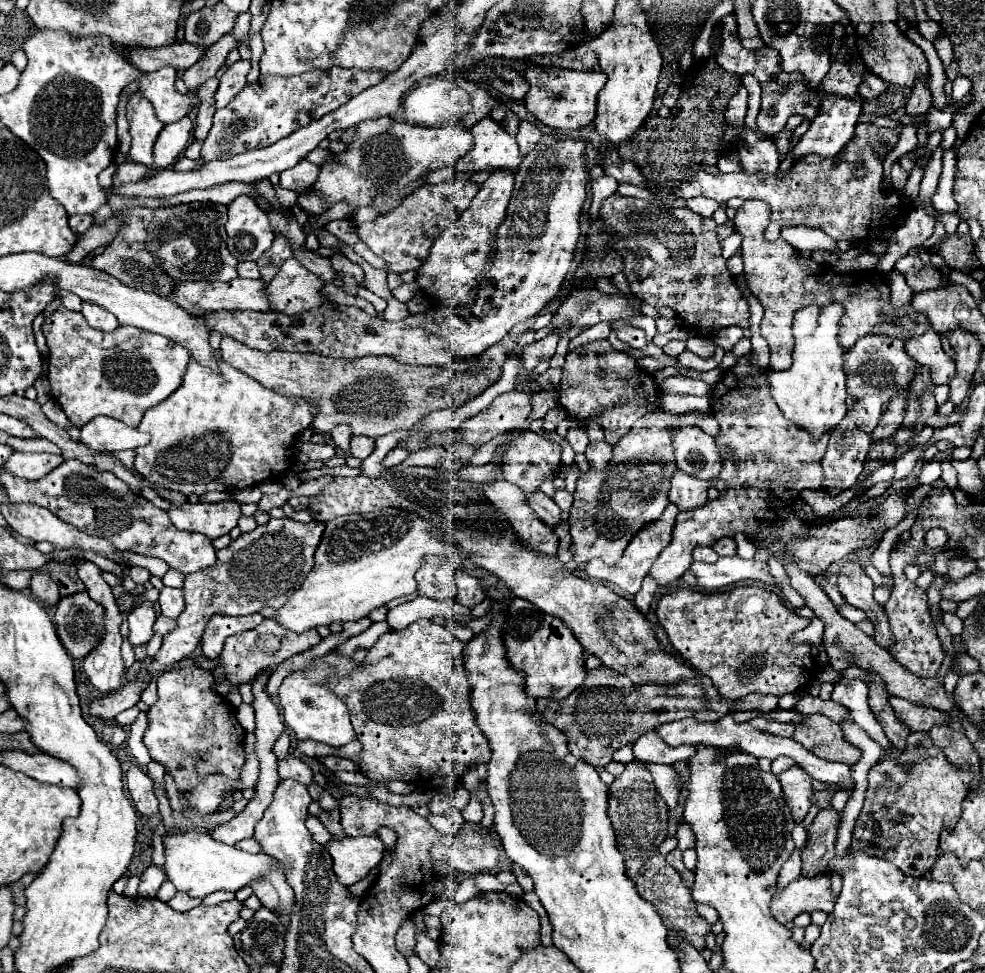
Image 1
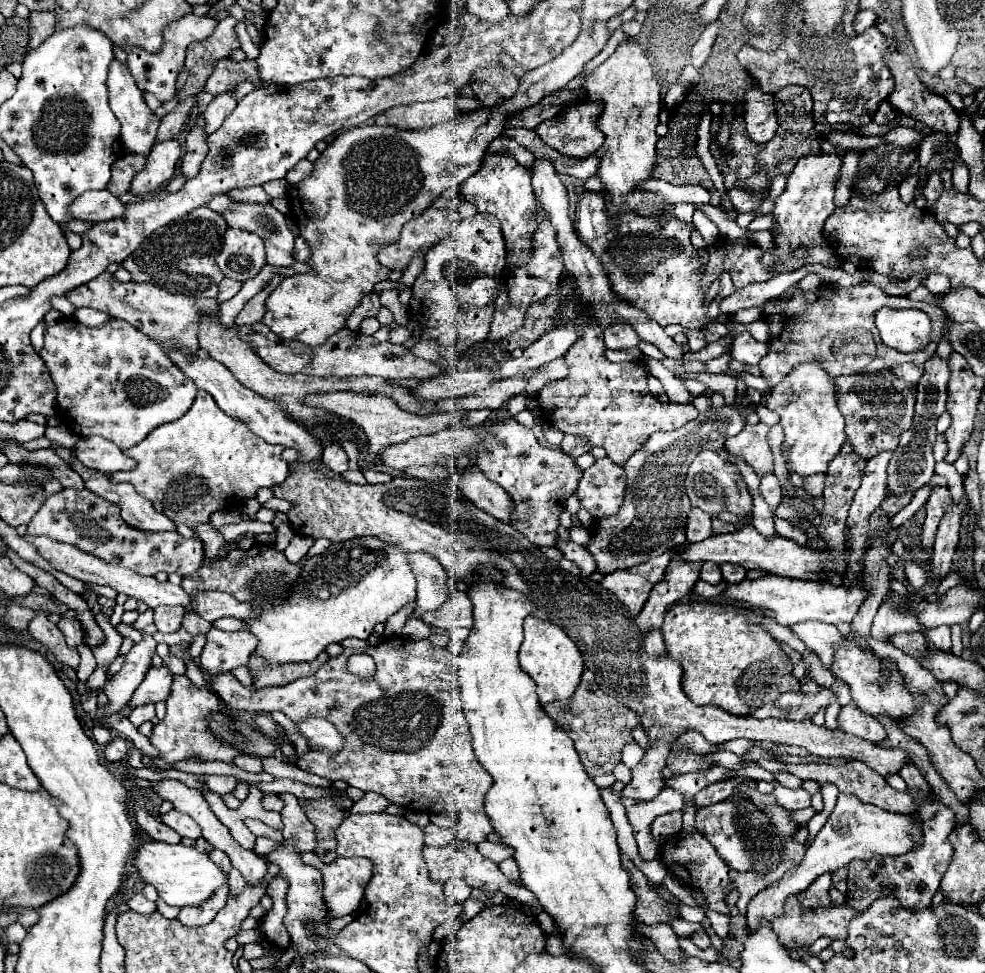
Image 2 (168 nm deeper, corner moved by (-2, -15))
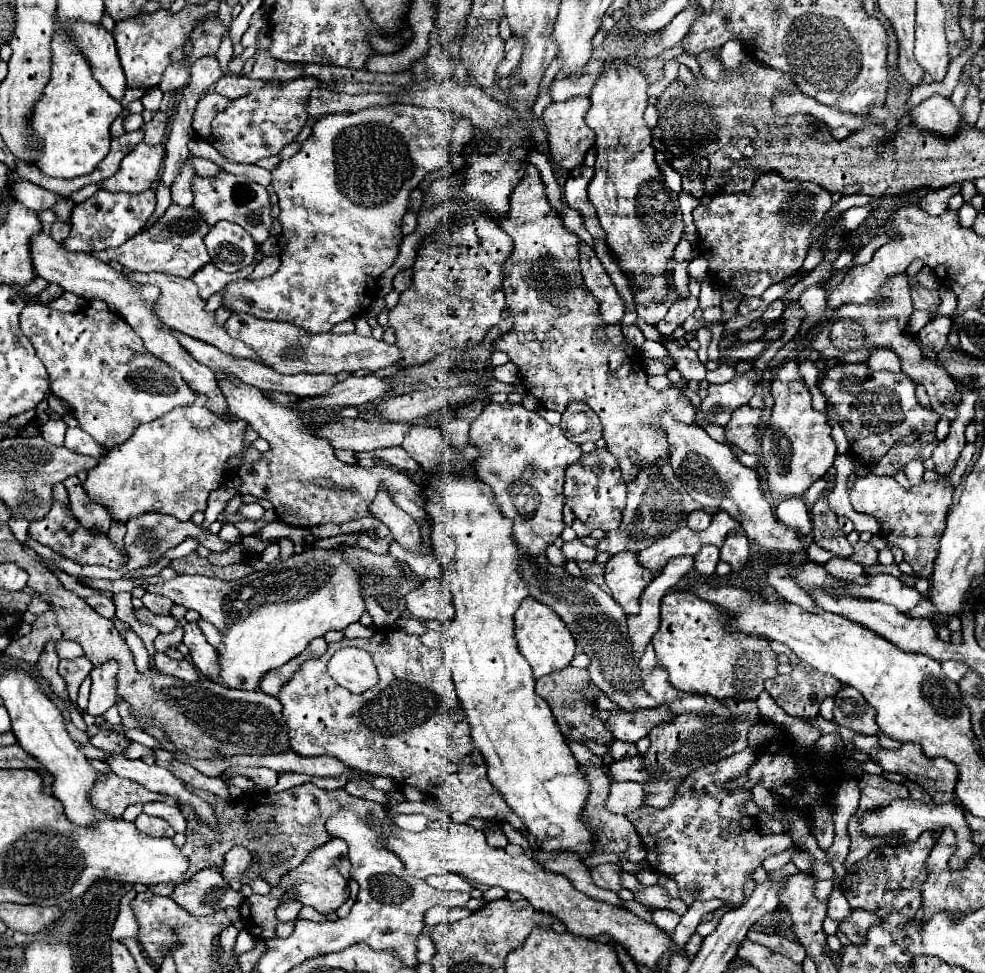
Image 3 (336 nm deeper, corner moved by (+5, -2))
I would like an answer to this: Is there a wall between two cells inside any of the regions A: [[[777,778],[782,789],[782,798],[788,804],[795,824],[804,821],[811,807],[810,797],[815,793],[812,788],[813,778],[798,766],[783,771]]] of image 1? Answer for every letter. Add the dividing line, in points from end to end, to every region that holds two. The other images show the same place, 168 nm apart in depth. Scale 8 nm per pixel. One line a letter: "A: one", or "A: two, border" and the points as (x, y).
A: one

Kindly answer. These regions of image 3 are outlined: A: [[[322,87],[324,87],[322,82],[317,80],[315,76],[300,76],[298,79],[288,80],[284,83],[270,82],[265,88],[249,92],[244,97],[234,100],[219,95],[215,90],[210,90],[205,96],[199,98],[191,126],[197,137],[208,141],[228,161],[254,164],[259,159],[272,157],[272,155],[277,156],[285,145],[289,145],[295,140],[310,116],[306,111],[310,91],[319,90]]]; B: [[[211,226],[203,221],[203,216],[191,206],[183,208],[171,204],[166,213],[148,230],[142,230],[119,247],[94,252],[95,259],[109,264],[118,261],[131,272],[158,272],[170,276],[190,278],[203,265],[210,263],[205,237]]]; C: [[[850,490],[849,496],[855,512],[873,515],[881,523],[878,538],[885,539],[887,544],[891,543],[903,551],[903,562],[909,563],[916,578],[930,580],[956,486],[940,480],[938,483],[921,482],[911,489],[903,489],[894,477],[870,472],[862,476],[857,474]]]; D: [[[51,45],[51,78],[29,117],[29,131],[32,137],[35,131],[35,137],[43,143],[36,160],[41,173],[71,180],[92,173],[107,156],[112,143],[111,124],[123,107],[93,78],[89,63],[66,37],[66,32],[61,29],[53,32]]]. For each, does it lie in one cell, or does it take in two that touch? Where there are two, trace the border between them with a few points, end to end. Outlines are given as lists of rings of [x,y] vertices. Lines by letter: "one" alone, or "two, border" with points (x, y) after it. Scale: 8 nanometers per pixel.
A: two, border (230, 100), (226, 107), (211, 122), (208, 140)
B: one
C: one
D: one

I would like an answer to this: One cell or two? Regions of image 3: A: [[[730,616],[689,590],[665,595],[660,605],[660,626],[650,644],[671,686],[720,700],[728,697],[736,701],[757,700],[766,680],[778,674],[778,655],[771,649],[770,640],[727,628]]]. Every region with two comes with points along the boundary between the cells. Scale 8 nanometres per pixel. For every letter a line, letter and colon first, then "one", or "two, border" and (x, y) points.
A: one

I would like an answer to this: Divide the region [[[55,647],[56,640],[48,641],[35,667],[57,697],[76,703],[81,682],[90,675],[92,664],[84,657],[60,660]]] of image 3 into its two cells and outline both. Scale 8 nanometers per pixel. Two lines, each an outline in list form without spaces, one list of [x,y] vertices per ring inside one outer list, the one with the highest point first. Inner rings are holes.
[[[56,640],[48,641],[35,667],[41,678],[45,680],[47,687],[50,687],[57,697],[69,700],[65,680],[58,675],[60,658],[55,652],[55,647]]]
[[[84,657],[60,660],[58,675],[65,680],[69,700],[76,703],[81,682],[90,675],[92,664]]]

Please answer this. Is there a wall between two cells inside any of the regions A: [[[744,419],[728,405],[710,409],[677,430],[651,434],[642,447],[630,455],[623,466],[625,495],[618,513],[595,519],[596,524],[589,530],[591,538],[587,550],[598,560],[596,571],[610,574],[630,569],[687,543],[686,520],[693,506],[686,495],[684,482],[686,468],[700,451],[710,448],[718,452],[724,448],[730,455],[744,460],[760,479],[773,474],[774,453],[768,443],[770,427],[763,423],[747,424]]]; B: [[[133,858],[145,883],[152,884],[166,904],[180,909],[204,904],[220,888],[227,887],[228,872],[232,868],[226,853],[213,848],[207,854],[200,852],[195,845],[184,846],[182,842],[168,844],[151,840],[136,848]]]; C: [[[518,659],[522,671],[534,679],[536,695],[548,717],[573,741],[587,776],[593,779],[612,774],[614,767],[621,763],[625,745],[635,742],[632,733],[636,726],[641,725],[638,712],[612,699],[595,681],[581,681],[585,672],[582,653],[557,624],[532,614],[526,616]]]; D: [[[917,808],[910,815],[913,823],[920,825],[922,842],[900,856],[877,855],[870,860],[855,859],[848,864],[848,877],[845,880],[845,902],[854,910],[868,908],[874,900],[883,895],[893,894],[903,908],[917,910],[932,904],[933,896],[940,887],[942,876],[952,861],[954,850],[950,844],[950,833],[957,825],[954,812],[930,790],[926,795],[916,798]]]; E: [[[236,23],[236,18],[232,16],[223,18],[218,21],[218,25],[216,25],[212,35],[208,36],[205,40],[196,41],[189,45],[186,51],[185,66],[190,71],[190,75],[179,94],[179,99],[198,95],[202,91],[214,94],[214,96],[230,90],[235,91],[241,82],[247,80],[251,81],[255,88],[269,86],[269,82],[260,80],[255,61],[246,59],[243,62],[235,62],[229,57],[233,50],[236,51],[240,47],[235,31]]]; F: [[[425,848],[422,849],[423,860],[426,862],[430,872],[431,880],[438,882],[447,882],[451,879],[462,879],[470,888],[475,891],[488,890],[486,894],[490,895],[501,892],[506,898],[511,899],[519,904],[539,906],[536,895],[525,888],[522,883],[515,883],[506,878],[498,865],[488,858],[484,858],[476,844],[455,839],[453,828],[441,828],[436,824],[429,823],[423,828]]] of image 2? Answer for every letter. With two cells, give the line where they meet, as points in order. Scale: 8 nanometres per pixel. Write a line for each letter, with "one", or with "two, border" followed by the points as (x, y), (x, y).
A: two, border (745, 423), (741, 430), (724, 441), (723, 447)
B: two, border (208, 854), (217, 865), (227, 873)
C: two, border (581, 681), (574, 693), (566, 699), (555, 699), (543, 705)
D: one
E: two, border (228, 57), (221, 57), (213, 65), (202, 85), (203, 90)
F: two, border (455, 839), (439, 847), (425, 846)

